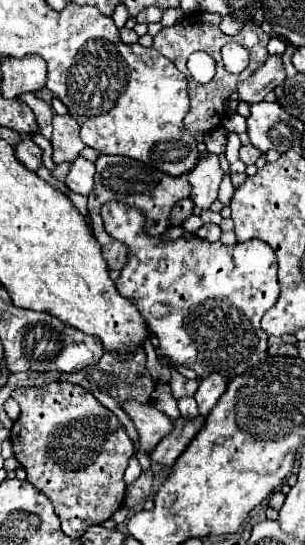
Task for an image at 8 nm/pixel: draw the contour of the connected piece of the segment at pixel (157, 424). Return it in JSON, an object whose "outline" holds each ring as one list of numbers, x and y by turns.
{"outline":[[129,399,121,403,121,409,129,415,133,421,137,435,139,435,139,447,143,453,151,453,155,445,173,429,173,421,157,411,151,403,141,405,135,399]]}

